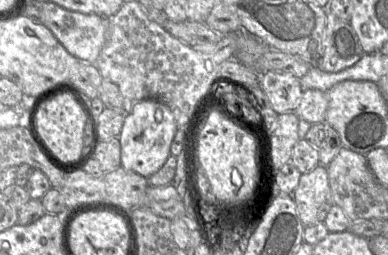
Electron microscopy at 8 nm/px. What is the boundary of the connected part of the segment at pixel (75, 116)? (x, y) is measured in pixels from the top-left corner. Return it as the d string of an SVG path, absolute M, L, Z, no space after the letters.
M62 93L38 107L34 124L49 152L61 161L78 158L85 115L70 93Z

